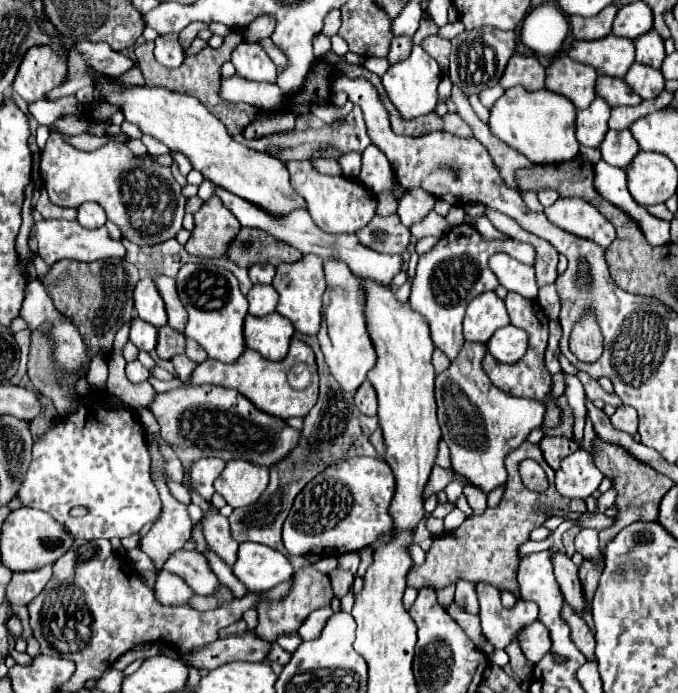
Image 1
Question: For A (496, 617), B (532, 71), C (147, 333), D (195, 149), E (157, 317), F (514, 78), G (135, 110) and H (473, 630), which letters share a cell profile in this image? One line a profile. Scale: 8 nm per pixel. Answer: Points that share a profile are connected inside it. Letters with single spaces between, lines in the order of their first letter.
A
B F
C
D G
E
H

